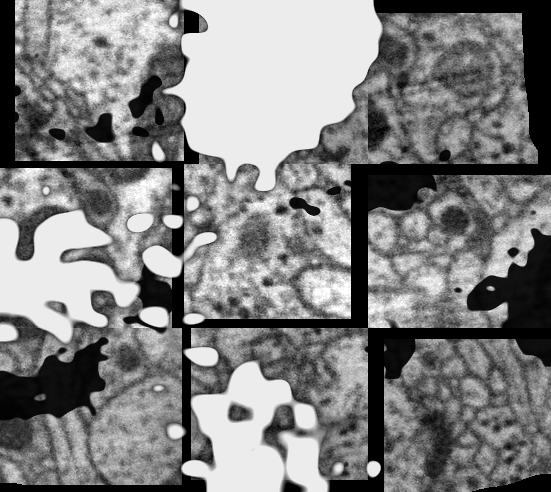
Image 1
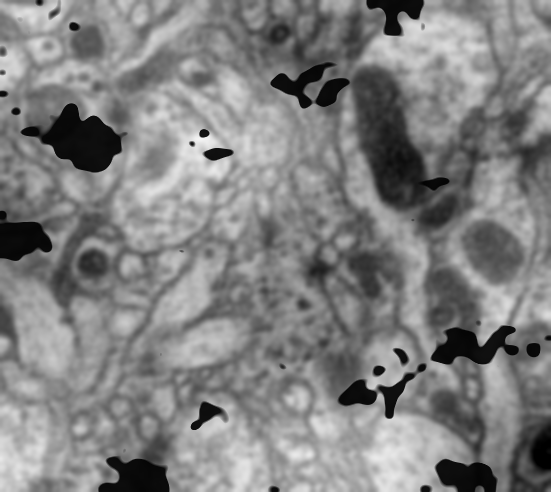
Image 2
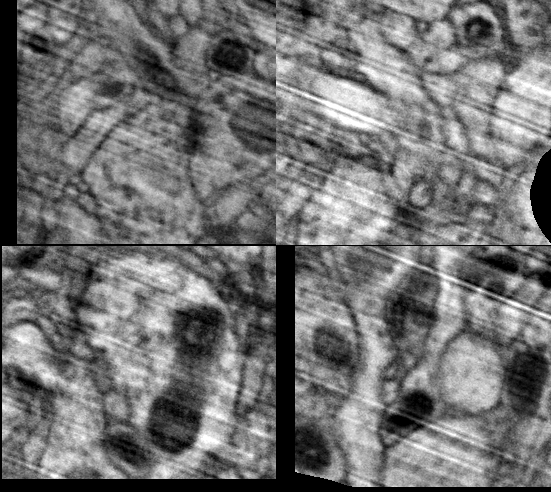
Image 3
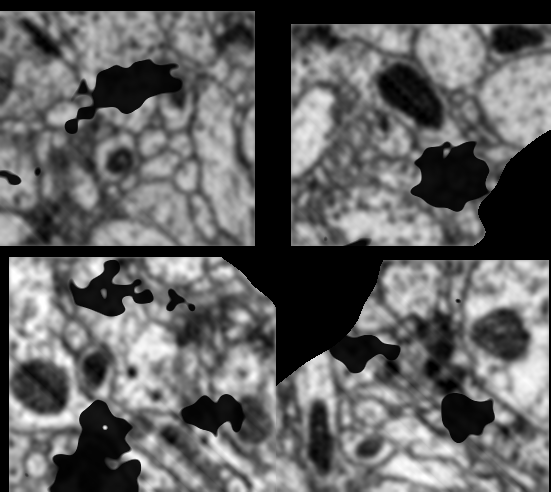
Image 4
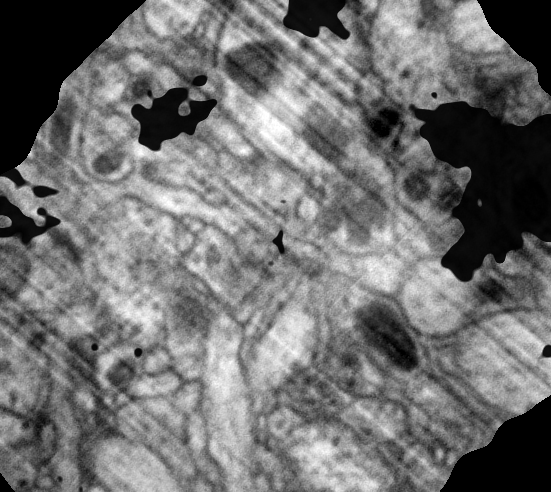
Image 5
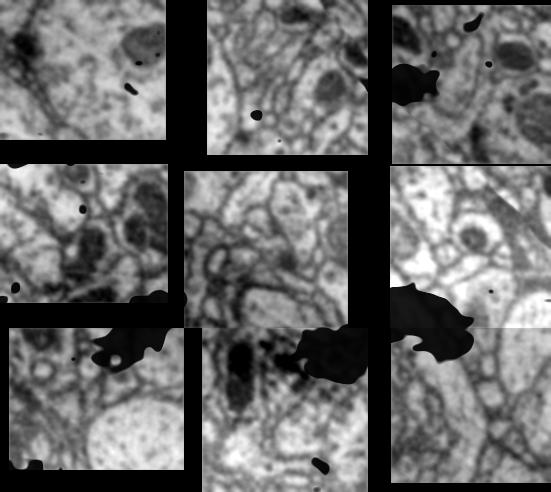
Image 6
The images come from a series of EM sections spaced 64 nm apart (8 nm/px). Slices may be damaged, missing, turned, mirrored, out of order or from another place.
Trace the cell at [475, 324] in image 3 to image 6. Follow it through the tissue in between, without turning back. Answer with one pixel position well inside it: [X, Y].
[152, 225]

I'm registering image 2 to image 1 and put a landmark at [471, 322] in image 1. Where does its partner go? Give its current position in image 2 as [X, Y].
[83, 366]

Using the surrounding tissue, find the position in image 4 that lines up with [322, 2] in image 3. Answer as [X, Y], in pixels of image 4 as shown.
[215, 39]

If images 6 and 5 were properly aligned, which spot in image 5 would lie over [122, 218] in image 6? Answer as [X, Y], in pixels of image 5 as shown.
[379, 182]

